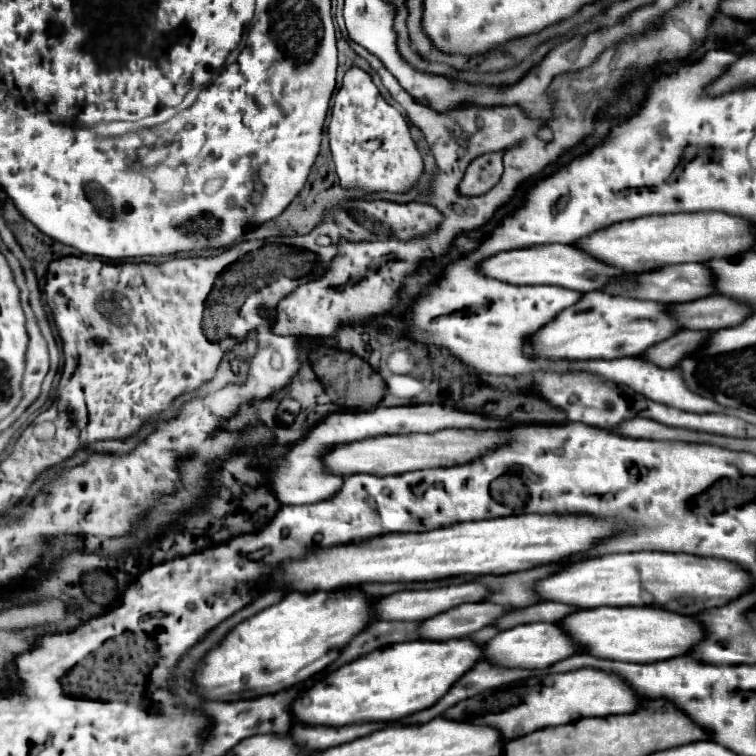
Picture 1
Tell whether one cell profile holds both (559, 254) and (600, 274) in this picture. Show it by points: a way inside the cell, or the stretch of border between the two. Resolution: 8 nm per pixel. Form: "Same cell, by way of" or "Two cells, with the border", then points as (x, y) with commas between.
Same cell, by way of (581, 261)

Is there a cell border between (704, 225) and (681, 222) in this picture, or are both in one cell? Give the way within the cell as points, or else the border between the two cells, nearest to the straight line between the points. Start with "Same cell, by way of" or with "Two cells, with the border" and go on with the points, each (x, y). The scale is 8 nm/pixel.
Same cell, by way of (692, 226)

